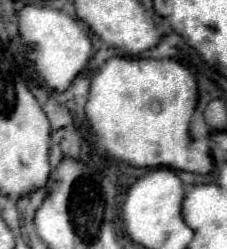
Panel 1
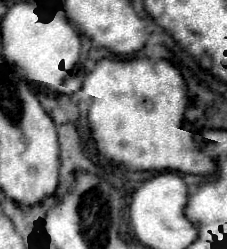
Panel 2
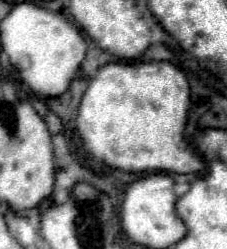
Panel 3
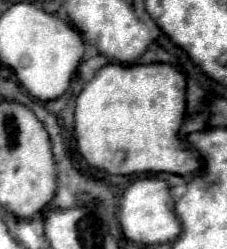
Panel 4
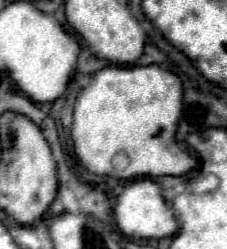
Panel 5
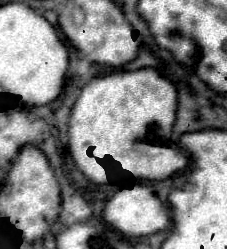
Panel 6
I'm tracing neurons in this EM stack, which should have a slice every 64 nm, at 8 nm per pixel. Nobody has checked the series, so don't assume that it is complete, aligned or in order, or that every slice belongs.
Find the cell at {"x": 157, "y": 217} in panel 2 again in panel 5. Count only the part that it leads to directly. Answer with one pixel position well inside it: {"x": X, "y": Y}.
{"x": 141, "y": 213}

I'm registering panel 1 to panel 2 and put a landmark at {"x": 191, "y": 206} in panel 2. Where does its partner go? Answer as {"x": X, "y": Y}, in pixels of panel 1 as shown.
{"x": 184, "y": 205}

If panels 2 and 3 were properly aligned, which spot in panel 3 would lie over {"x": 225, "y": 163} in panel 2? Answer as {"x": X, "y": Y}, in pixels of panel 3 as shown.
{"x": 218, "y": 162}

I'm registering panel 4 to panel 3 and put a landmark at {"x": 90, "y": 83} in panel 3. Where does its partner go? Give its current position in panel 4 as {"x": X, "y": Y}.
{"x": 90, "y": 83}

